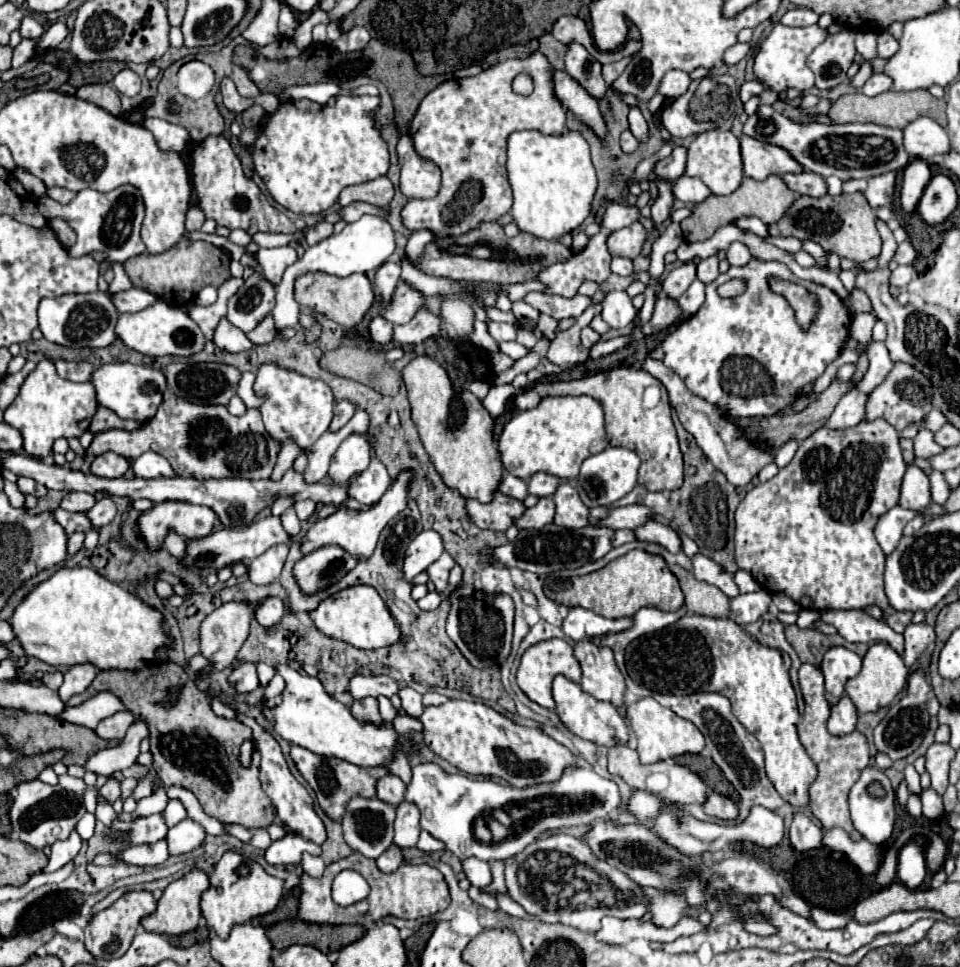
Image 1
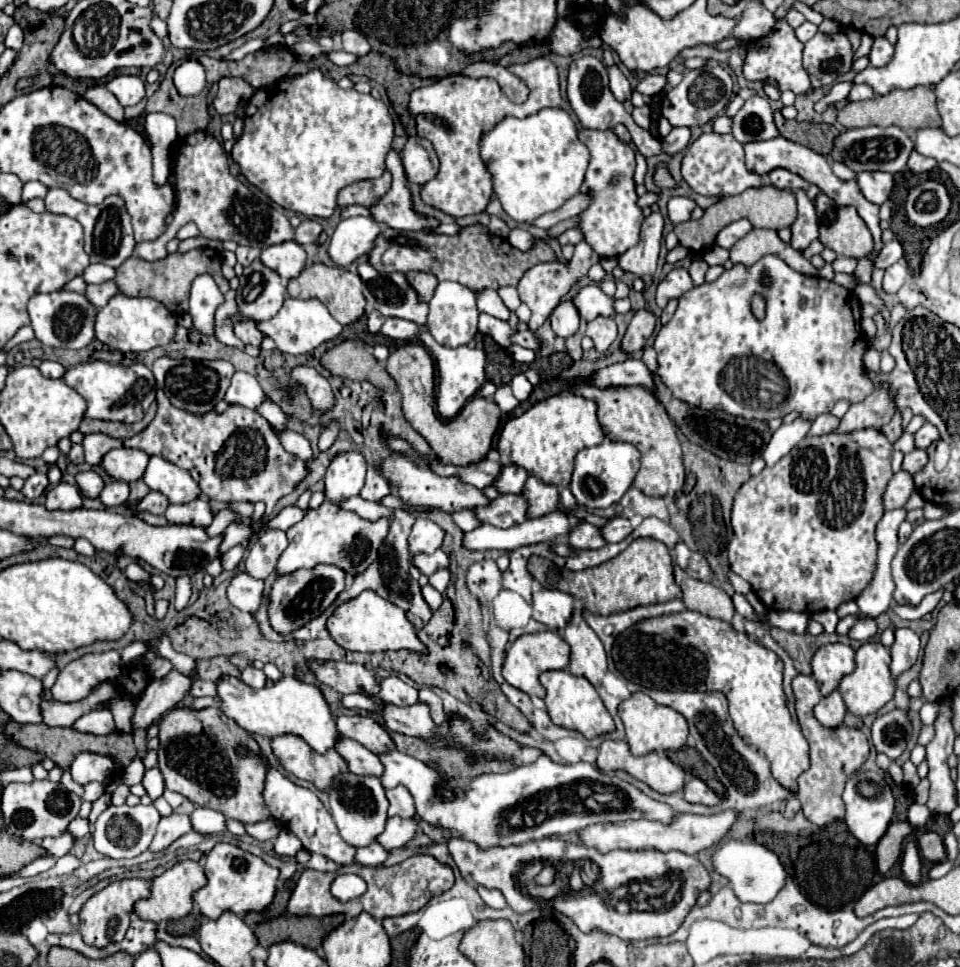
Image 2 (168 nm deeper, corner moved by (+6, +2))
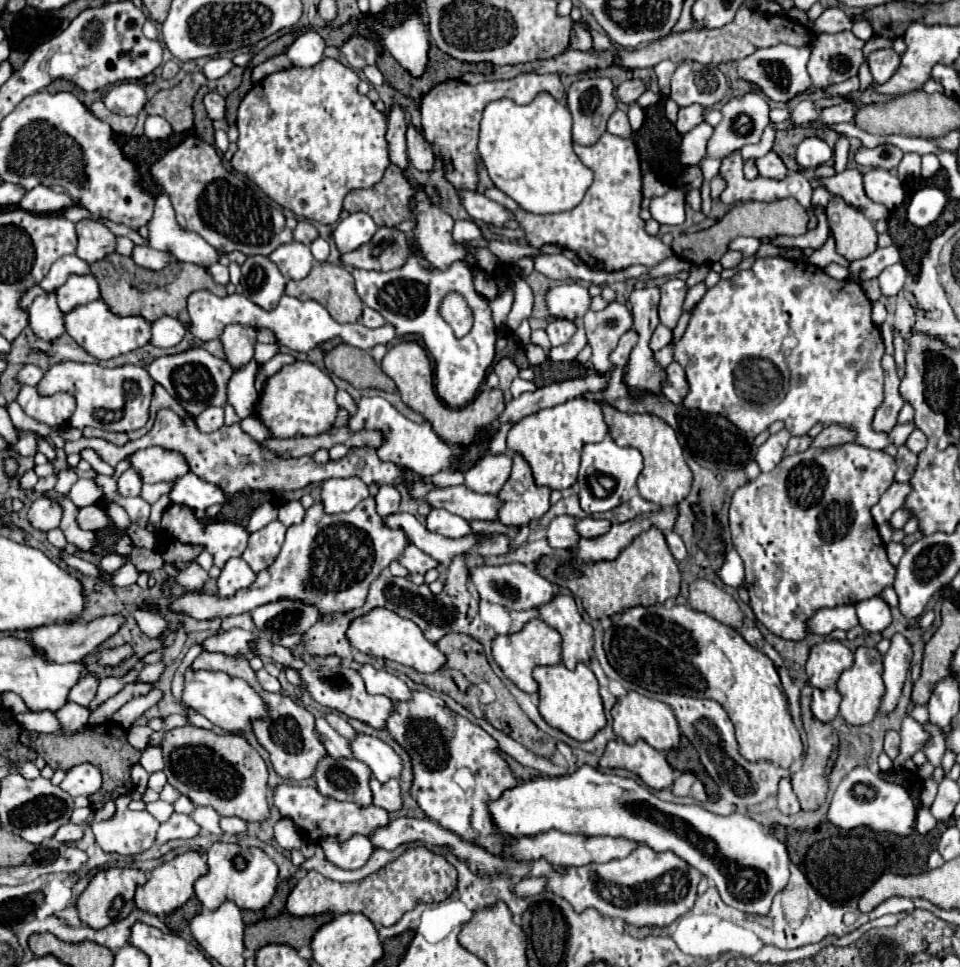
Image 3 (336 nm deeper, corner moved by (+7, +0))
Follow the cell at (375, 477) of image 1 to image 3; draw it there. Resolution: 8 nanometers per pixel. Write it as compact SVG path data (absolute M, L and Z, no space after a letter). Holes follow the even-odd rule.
M380 486L374 500L376 500L376 512L380 516L384 516L384 514L392 514L398 510L400 494L398 494L396 486Z

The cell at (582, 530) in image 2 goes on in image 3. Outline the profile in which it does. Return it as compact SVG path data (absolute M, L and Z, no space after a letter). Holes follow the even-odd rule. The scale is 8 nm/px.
M558 516L548 524L546 538L552 548L570 548L578 544L580 534L576 530L576 518L572 516Z

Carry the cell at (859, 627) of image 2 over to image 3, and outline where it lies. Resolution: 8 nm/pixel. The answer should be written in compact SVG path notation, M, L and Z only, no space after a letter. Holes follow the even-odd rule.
M852 604L818 610L812 618L806 620L806 630L810 634L822 634L822 636L830 634L834 628L848 632L856 626L860 626L860 622L858 622L858 616L856 616L856 610Z

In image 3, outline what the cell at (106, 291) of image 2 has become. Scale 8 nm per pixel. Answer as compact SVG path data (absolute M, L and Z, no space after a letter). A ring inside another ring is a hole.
M70 276L68 282L56 290L56 298L62 312L72 312L78 306L98 300L100 284L94 276Z

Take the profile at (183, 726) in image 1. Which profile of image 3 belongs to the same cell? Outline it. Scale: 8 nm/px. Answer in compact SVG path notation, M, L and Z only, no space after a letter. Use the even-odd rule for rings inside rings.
M192 724L172 728L162 740L164 774L180 794L198 806L210 806L220 816L238 816L244 822L262 822L270 816L268 768L242 734L216 734Z

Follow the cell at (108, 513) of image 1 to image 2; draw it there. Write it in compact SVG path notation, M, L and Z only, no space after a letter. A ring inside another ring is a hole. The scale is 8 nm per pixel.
M113 480L111 484L107 484L103 488L99 498L105 506L121 506L129 498L129 484L121 482L121 480Z

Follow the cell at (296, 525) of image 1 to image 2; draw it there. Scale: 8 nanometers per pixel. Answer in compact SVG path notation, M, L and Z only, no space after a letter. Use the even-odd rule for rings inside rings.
M229 502L227 510L237 512L241 516L253 516L253 504L251 502Z

